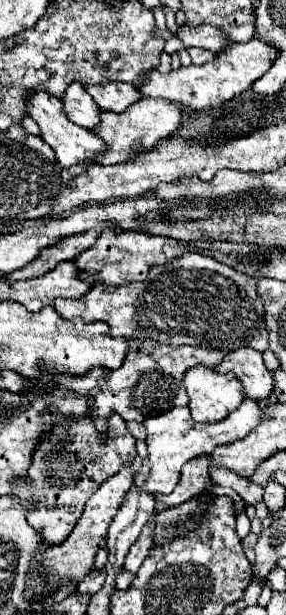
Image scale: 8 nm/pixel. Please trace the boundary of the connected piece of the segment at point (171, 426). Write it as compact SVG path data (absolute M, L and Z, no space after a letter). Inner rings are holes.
M244 399L236 411L232 411L228 417L224 417L218 423L196 423L190 417L188 407L174 407L168 413L148 417L144 421L144 427L148 433L146 445L148 445L148 459L150 459L150 477L144 485L144 491L166 493L166 495L172 493L180 479L180 469L190 459L196 459L200 455L212 455L216 447L244 439L254 427L266 421L270 421L270 415L266 415L264 407L260 407L254 399Z

